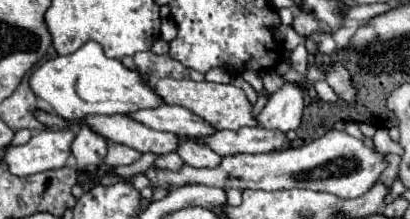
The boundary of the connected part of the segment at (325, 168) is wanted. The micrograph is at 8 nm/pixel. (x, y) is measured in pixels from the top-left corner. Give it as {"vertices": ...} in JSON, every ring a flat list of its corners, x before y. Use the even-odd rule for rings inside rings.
{"vertices":[[327,131,323,137,303,145,299,149,283,149,279,153,259,153,259,155,229,155,223,157,221,165,215,169,195,169,185,165,181,171,155,171,153,167,147,169,147,177,153,181,153,187,181,187,191,183,211,185,211,187,233,187,233,189,263,189,263,191,277,191,277,189,313,189,313,191,327,191,343,199,359,197,369,191,375,181,379,179,381,171,387,167,383,153,369,149,363,141,347,135,345,131]]}

